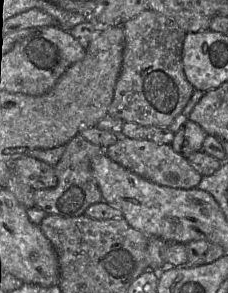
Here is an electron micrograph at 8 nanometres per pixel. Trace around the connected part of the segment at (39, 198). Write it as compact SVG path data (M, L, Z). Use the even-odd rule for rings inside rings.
M80 135L71 139L65 145L59 162L53 167L57 177L56 186L33 190L34 205L50 215L78 217L84 215L89 206L102 202L101 191L91 170L92 160L100 155L105 155L105 148L87 141Z

